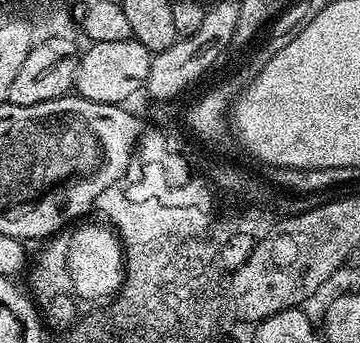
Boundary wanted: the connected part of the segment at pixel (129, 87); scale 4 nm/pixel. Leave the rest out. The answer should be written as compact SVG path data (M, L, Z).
M135 38L110 40L109 42L93 41L88 51L81 53L76 67L75 93L91 102L127 103L131 94L141 93L147 83L152 54L137 42Z

